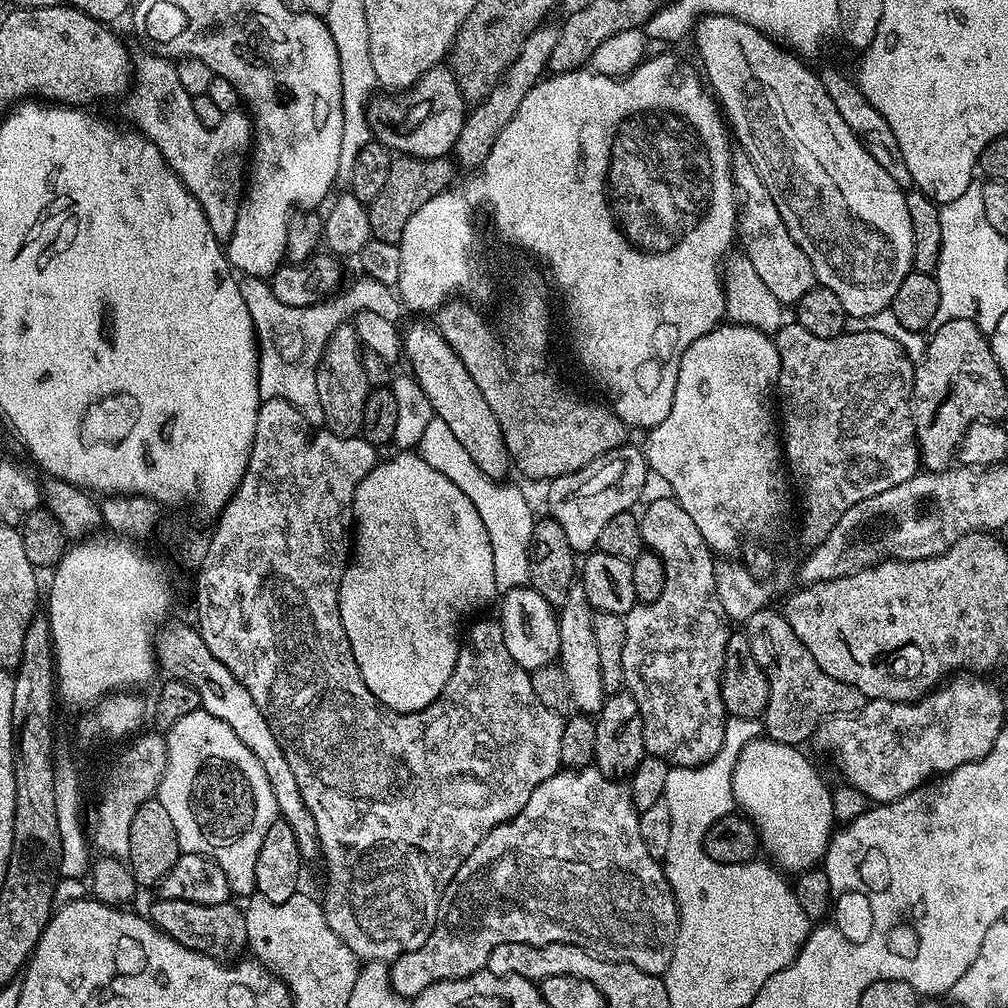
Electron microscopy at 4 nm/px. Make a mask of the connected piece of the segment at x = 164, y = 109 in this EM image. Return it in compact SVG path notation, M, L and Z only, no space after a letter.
M147 55L141 60L137 59L134 64L134 83L130 88L132 97L128 100L128 116L133 121L129 121L137 132L141 132L147 140L154 142L154 146L158 146L162 158L166 158L166 162L174 170L174 174L178 174L186 190L190 190L190 194L198 198L198 206L202 206L212 233L221 242L227 242L234 234L240 202L246 189L246 165L249 163L250 149L253 146L252 121L243 111L237 110L225 114L222 122L218 122L218 126L202 126L202 122L198 122L198 114L194 114L193 96L186 94L182 82L178 82L175 63L162 56Z

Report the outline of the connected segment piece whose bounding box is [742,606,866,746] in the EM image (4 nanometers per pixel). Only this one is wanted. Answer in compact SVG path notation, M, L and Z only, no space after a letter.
M769 606L750 614L750 618L743 621L742 631L748 635L754 662L762 666L770 686L770 698L766 702L766 710L762 717L762 728L767 739L800 746L803 745L803 740L813 739L816 729L823 721L833 716L848 716L851 712L862 710L866 697L862 694L862 690L858 690L858 686L850 686L850 682L838 682L838 678L830 678L830 674L826 674L826 670L822 670L818 662L814 662L810 650L802 646L798 634L790 630L790 622L784 616L783 611L776 609L775 612L774 609L775 607Z

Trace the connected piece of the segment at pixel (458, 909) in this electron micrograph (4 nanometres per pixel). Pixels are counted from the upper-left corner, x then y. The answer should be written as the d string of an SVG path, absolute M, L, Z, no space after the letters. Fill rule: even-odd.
M595 766L561 770L536 787L534 794L530 794L530 802L522 806L522 810L513 820L496 824L494 830L490 830L490 834L486 834L486 838L482 838L482 842L474 846L474 854L470 854L470 858L462 862L458 874L454 874L450 886L446 886L444 897L440 899L440 915L436 918L430 938L426 938L426 942L422 942L418 950L403 952L391 961L392 989L399 996L414 998L434 982L457 980L487 969L490 950L494 950L494 946L502 946L502 942L526 942L539 948L547 944L573 944L594 953L595 956L601 956L604 960L633 964L638 966L638 970L660 976L670 966L670 958L674 958L674 942L679 925L680 911L670 882L664 873L664 865L650 854L650 850L646 850L646 842L642 842L640 813L637 812L632 796L628 793L627 783L611 776L603 776Z

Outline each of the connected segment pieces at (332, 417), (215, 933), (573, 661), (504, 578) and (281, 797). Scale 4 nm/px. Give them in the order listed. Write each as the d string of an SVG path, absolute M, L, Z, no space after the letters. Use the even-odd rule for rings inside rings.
M351 323L338 325L334 334L330 334L328 345L324 348L324 356L316 371L316 389L324 411L323 423L328 431L338 436L360 436L370 385L366 370L362 370L360 339Z
M156 898L152 909L147 909L146 915L157 928L182 946L212 956L216 960L232 962L248 947L246 918L243 911L236 909L234 904L229 902L218 906L202 906L198 902Z
M573 583L570 594L566 594L566 602L558 610L558 636L560 638L560 655L558 663L566 674L566 682L570 682L572 708L577 713L596 714L604 705L605 695L602 686L602 661L598 658L598 642L594 638L594 609L586 598L583 583Z
M433 415L424 424L420 432L420 448L418 454L438 470L438 474L446 474L470 502L474 502L474 510L478 510L478 518L482 518L482 526L486 526L486 534L490 534L490 550L494 550L494 582L497 589L523 588L528 584L530 574L530 538L534 515L524 492L518 485L491 480L485 472L478 470L474 458L470 458L466 446L458 442L458 437L442 422L442 418Z
M169 619L169 624L161 623L154 632L156 646L156 662L159 671L165 677L181 680L194 690L198 690L200 707L205 712L214 714L246 742L246 750L262 762L262 770L266 770L266 778L270 782L270 790L274 790L274 802L279 819L287 822L294 830L294 838L298 838L298 850L305 861L317 859L320 856L318 842L318 826L314 826L314 816L306 810L306 802L302 802L302 792L294 779L294 770L290 770L290 762L286 762L286 754L282 746L278 746L278 738L274 738L274 730L266 722L262 710L258 710L258 702L250 698L250 690L210 654L206 642L202 642L199 631L191 623L183 624L180 620ZM161 626L161 628L160 628ZM165 672L165 673L164 673Z

